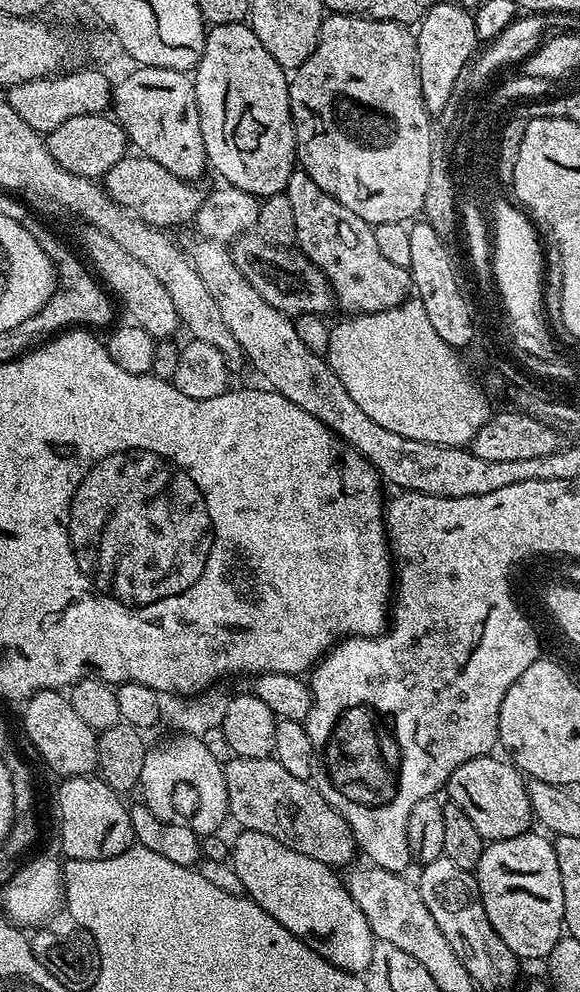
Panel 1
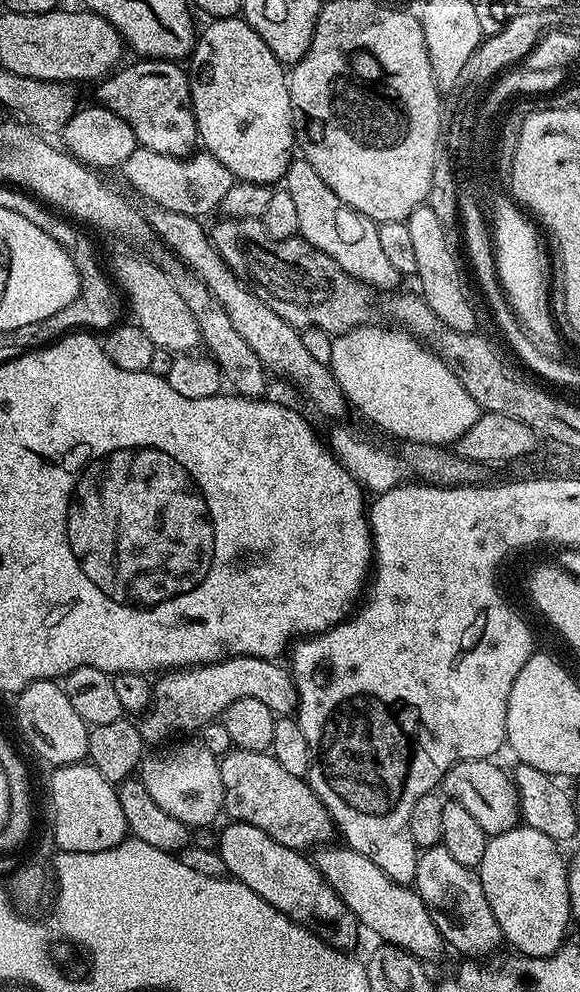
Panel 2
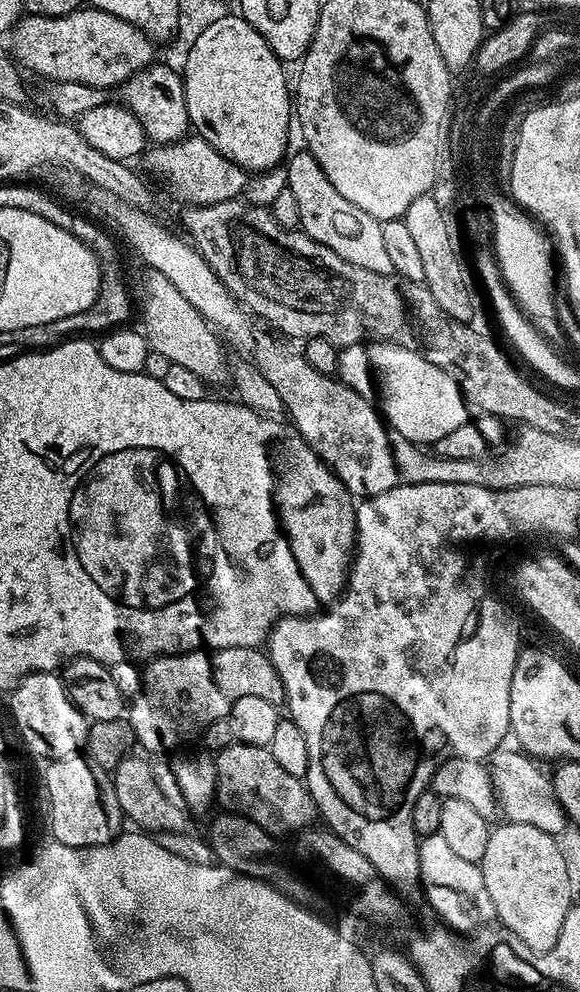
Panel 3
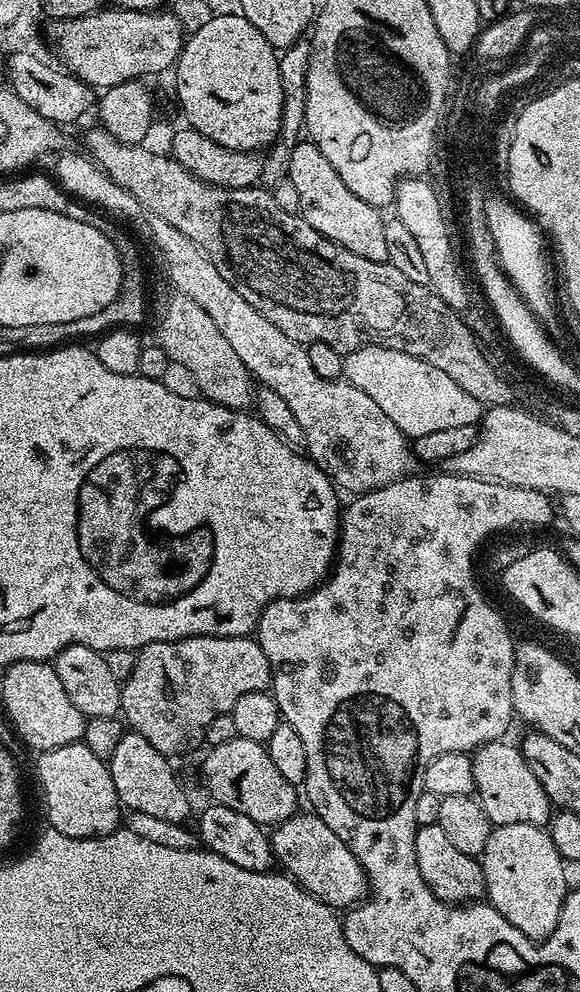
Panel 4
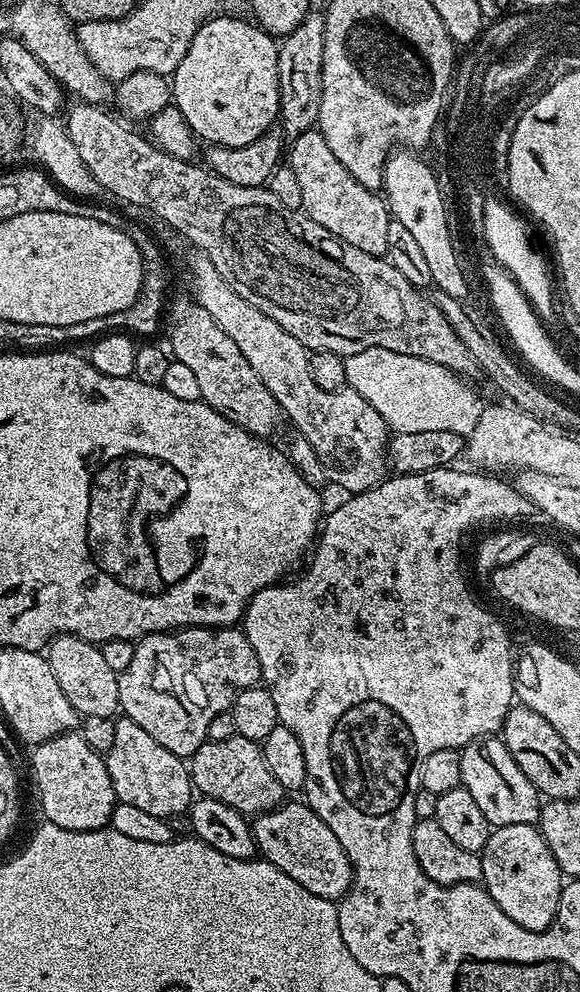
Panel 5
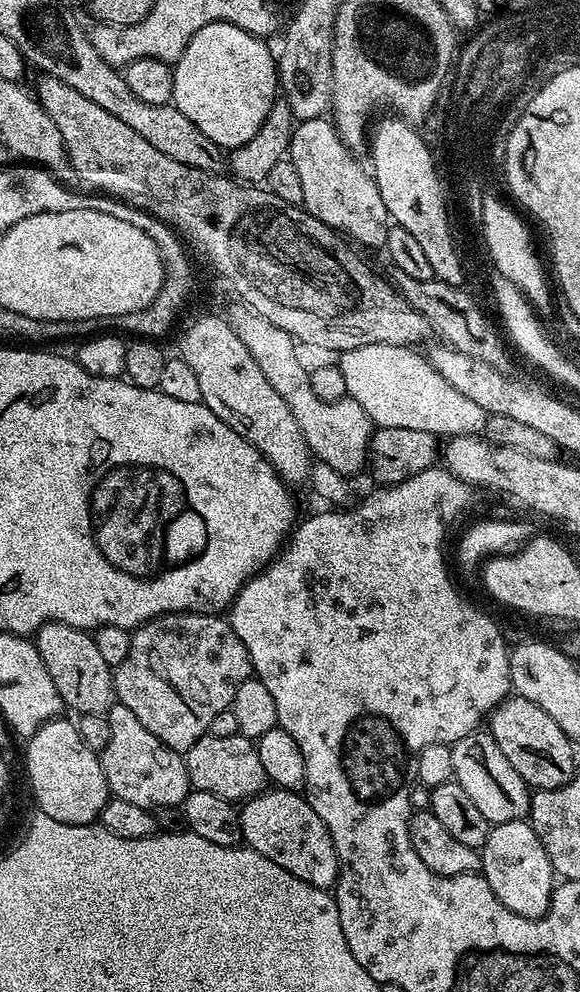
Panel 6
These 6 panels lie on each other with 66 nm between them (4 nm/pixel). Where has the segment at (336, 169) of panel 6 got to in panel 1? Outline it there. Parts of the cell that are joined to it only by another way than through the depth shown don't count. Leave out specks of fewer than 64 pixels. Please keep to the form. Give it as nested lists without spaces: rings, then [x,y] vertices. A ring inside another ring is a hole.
[[[303,170],[292,173],[288,183],[287,196],[294,210],[296,244],[300,251],[322,270],[332,288],[335,303],[345,308],[348,314],[381,312],[398,308],[409,299],[413,291],[409,269],[394,266],[380,251],[374,239],[374,227],[367,224],[354,210],[346,210],[310,174]]]

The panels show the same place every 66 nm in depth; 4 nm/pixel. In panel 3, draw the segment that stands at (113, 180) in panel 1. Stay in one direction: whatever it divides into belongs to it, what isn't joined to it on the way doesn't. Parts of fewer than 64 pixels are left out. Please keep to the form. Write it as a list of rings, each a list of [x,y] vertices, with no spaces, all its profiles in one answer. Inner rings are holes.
[[[189,134],[183,140],[175,140],[172,144],[152,146],[143,153],[142,160],[156,176],[161,176],[176,191],[176,196],[188,206],[213,204],[235,200],[245,195],[249,173],[242,166],[230,162],[226,154],[218,154],[210,142],[200,136]]]

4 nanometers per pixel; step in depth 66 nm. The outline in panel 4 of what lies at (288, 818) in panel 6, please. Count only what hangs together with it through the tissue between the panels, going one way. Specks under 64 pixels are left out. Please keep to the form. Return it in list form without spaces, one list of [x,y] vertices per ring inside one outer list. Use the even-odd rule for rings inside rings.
[[[311,810],[297,811],[286,822],[271,829],[272,854],[275,863],[300,887],[333,910],[351,909],[369,895],[368,876],[364,867],[350,854],[350,846],[322,822],[322,818]]]

